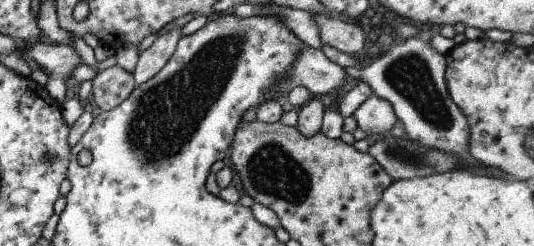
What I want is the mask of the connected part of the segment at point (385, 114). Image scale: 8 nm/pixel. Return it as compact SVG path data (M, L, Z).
M376 94L367 98L353 113L358 125L368 135L390 132L398 121L392 104Z

